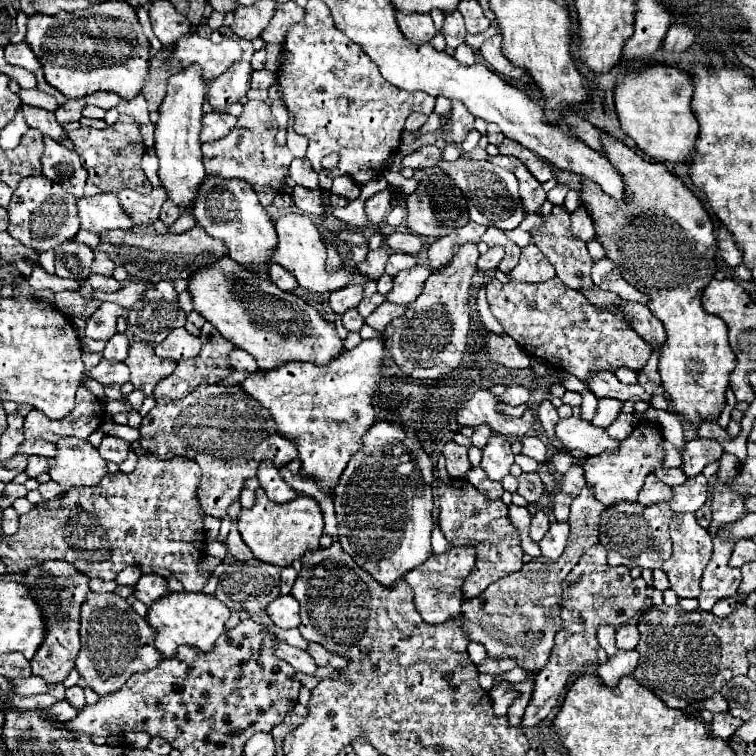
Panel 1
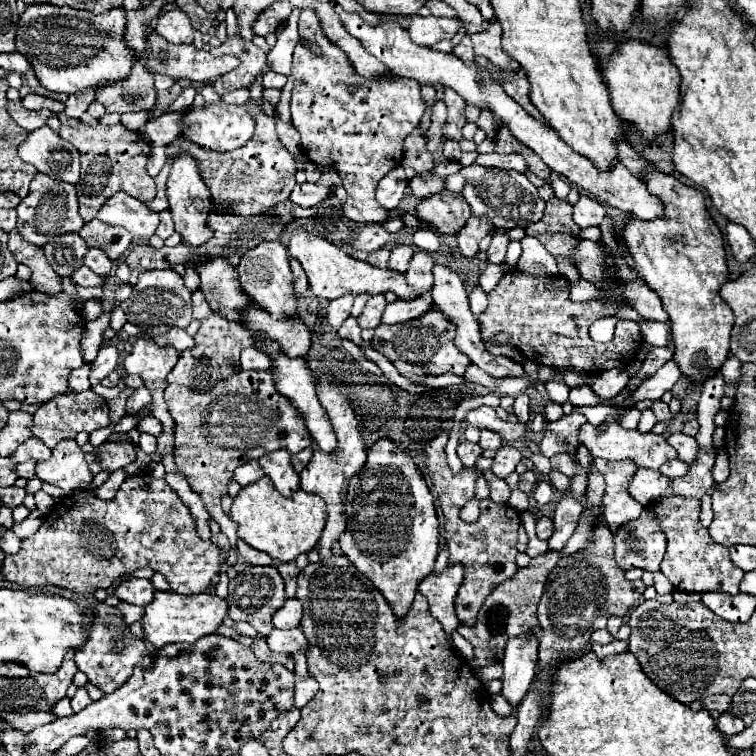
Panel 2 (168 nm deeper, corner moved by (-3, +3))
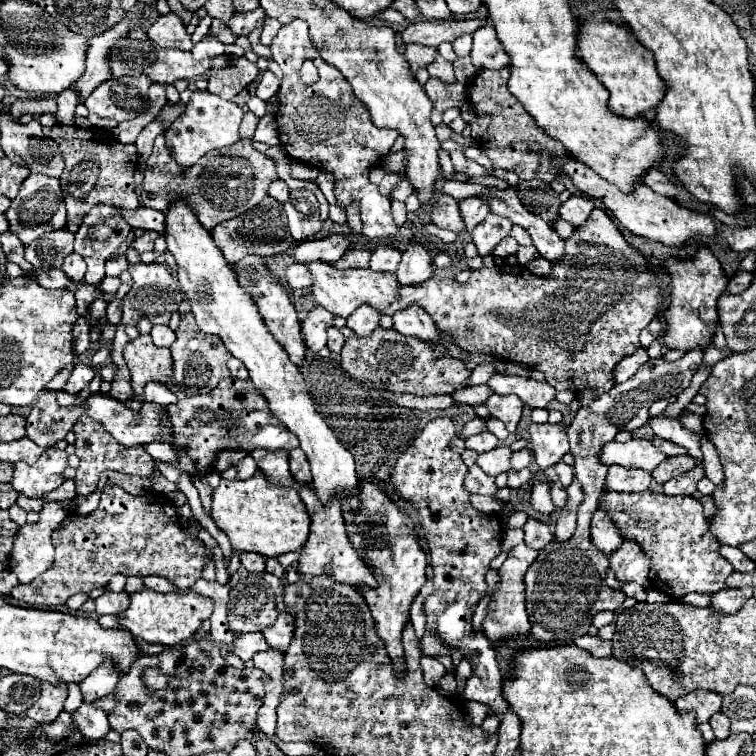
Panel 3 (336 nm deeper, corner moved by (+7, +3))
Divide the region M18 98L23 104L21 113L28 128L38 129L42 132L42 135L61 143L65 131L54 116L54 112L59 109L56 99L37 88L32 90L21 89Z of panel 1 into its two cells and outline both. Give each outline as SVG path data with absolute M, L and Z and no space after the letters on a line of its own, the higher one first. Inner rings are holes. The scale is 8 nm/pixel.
M37 88L35 89L21 89L18 93L18 98L23 105L31 105L32 107L38 107L50 112L55 112L59 109L56 99L47 93L44 93Z
M31 105L21 106L21 113L24 116L24 120L28 128L33 127L42 132L42 135L51 137L54 141L61 143L63 141L63 126L58 123L54 112L48 110L32 107Z

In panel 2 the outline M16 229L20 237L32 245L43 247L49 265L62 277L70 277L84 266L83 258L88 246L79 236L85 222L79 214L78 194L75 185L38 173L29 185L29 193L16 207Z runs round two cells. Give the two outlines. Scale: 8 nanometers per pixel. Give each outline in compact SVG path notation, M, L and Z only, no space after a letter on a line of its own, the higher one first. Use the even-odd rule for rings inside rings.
M38 173L29 185L29 193L16 207L16 229L20 237L32 245L44 247L59 235L78 233L85 222L79 214L78 194L75 185Z
M78 233L59 235L43 247L49 265L62 277L70 277L84 266L88 246Z

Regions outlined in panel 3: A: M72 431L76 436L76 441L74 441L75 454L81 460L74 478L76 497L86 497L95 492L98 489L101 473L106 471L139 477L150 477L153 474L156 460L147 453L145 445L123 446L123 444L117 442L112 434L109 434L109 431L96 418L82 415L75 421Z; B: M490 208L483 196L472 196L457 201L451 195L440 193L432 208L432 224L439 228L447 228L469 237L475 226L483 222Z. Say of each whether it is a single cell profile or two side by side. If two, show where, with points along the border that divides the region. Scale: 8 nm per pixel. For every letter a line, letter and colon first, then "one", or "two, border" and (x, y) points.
A: one
B: two, border (458, 201), (460, 215), (464, 224), (464, 233)

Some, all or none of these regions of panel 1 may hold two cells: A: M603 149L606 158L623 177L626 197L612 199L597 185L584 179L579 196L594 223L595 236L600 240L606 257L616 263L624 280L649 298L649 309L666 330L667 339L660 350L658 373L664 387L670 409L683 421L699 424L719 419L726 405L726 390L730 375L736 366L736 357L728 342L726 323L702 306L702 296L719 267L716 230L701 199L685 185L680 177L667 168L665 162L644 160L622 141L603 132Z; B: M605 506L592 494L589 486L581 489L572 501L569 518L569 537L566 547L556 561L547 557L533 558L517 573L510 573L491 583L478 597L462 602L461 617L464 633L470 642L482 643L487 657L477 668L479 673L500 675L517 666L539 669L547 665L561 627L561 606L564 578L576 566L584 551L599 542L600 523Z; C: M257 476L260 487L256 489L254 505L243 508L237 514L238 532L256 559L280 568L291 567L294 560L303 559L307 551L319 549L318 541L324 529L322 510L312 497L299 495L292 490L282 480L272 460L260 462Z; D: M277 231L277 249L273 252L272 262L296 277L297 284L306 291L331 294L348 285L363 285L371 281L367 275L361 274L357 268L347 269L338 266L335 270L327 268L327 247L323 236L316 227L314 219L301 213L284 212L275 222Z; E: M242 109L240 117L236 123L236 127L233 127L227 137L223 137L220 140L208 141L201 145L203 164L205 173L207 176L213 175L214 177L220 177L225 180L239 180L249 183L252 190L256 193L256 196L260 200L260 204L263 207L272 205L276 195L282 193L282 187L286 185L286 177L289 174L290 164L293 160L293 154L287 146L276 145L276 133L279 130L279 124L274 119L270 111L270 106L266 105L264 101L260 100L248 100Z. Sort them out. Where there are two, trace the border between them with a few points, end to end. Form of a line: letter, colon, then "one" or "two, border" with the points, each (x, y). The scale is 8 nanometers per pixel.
A: one
B: two, border (488, 658), (510, 657), (517, 665)
C: two, border (261, 485), (263, 491), (274, 502), (286, 502), (298, 496)
D: one
E: one

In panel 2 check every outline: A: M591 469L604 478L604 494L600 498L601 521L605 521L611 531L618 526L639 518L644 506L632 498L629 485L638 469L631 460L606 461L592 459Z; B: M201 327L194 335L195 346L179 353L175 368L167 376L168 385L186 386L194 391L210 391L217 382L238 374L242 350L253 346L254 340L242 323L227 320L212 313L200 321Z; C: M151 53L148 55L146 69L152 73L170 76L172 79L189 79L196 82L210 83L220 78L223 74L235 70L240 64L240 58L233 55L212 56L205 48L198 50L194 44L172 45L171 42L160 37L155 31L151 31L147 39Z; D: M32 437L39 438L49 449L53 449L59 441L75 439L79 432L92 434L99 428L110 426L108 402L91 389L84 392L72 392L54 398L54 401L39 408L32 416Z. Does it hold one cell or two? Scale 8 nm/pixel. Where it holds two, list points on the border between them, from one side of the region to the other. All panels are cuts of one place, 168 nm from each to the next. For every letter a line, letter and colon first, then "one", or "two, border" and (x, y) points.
A: one
B: one
C: one
D: one

